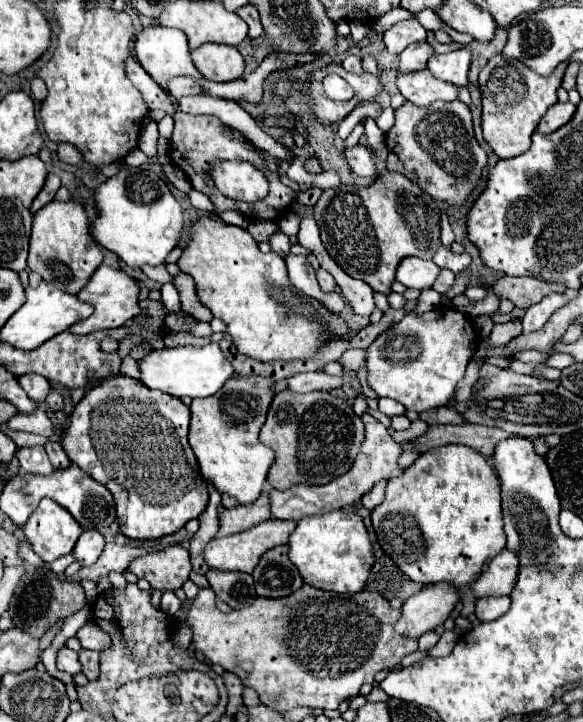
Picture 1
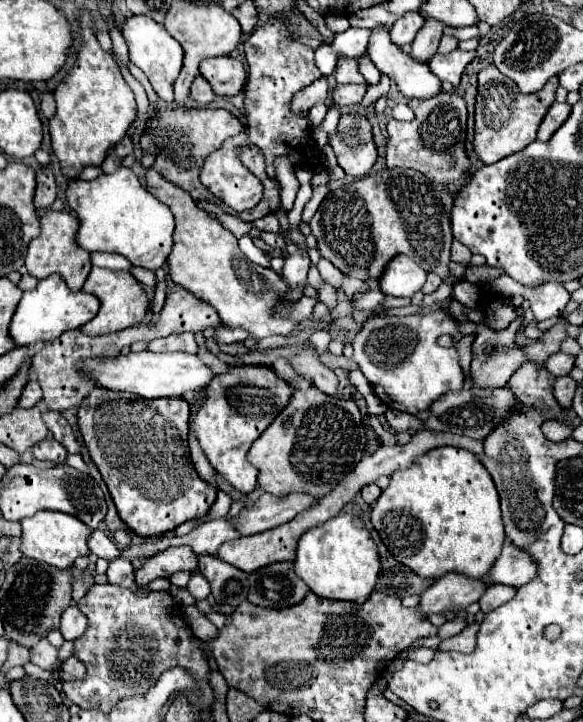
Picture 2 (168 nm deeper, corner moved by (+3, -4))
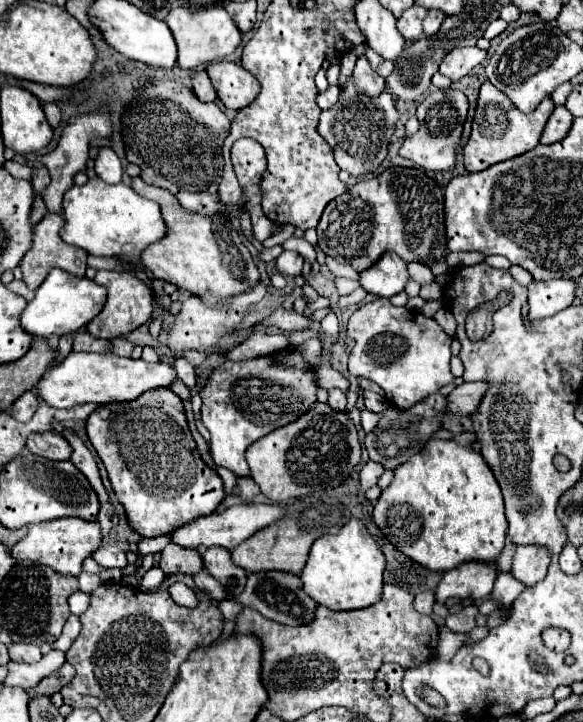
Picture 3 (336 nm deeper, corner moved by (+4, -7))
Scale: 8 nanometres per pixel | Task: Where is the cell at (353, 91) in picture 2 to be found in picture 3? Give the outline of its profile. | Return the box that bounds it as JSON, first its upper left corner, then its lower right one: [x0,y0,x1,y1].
[354,56,386,98]

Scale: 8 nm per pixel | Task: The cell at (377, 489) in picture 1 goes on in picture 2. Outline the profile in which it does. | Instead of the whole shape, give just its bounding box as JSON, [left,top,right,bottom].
[361,483,381,505]

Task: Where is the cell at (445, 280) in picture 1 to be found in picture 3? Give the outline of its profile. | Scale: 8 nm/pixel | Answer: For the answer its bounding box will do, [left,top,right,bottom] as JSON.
[408,262,434,284]

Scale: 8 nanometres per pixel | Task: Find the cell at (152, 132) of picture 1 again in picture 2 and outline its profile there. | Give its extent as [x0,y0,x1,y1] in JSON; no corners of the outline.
[147,167,313,339]

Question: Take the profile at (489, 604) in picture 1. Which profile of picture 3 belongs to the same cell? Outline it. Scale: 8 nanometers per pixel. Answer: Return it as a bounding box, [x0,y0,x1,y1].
[490,572,524,606]

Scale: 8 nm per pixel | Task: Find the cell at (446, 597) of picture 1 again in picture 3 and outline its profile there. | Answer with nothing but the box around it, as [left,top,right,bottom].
[436,562,498,602]

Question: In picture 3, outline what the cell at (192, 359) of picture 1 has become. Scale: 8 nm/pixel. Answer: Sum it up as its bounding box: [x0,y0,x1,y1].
[36,352,176,408]

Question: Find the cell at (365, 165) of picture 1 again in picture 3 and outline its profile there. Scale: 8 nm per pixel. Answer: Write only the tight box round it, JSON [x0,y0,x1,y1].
[318,78,400,178]

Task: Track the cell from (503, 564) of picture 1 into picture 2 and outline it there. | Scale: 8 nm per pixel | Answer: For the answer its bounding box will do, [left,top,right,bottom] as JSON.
[489,541,537,589]

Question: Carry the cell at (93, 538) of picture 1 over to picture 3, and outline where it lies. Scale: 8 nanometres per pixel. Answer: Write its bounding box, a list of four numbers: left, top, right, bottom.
[92,544,128,570]

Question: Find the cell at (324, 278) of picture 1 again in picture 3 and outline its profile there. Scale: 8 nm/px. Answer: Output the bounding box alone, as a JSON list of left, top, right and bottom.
[328,390,346,410]

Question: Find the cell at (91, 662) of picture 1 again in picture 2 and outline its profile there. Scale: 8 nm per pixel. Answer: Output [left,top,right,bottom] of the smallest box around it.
[61,655,87,681]

